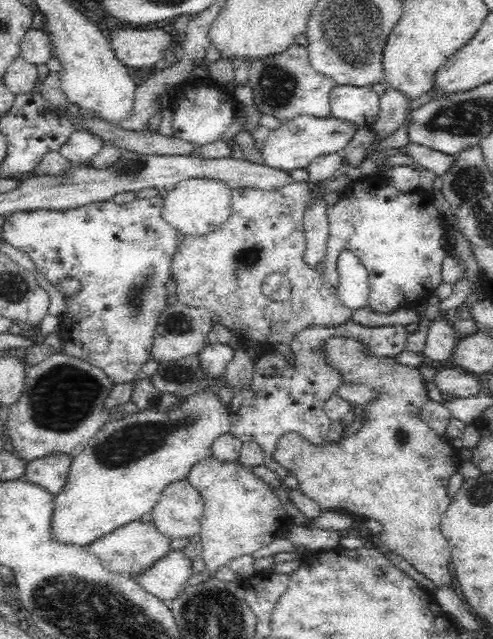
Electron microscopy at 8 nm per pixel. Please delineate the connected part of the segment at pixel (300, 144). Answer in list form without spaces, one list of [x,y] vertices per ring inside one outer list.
[[[298,116],[292,120],[284,120],[280,127],[272,130],[268,138],[261,144],[263,164],[277,170],[292,171],[304,169],[312,159],[331,153],[340,153],[354,137],[358,126],[333,117]]]

